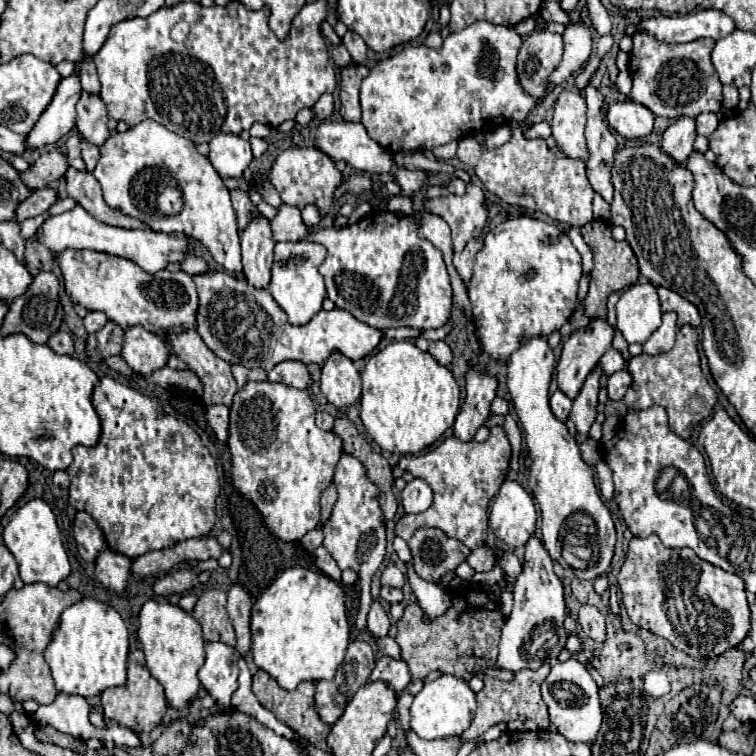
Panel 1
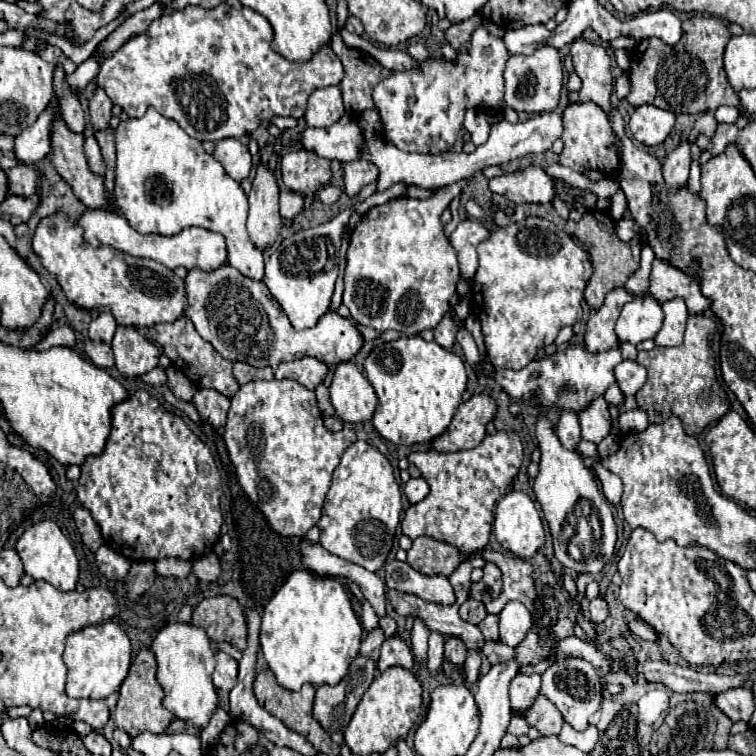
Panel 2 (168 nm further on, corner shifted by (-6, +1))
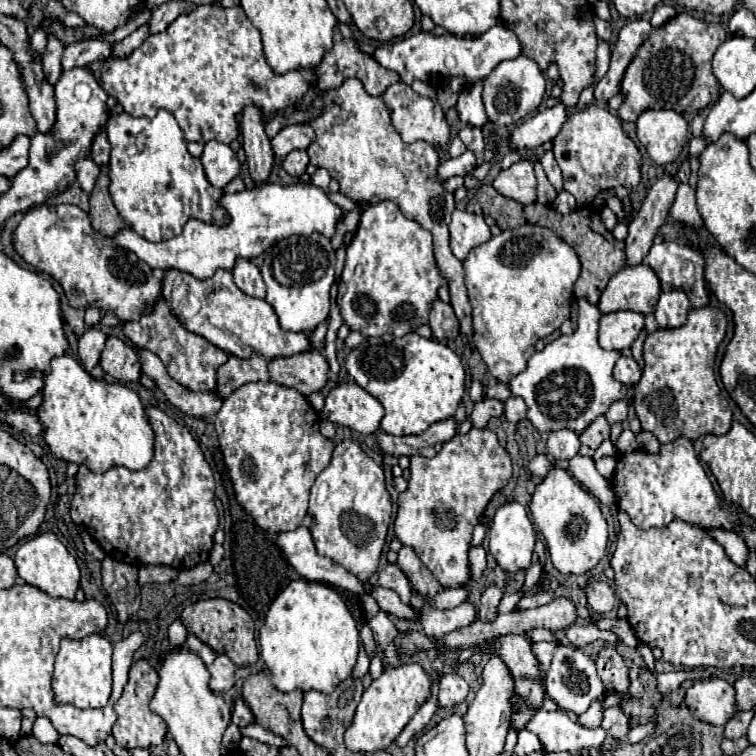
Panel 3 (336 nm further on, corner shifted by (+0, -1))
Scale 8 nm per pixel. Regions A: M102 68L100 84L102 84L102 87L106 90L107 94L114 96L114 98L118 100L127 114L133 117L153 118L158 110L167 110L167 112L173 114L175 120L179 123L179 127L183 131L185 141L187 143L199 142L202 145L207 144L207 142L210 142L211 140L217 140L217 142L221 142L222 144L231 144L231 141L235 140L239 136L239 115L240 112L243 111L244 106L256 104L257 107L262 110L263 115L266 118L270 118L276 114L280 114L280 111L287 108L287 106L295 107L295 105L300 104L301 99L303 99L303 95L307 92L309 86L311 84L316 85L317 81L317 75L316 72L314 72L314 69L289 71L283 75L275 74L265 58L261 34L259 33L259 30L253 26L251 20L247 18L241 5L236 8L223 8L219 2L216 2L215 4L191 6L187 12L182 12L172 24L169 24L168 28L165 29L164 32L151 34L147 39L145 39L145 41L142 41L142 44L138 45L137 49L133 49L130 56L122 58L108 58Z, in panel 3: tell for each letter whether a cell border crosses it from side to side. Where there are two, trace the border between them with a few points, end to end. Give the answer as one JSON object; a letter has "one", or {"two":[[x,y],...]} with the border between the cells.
{"A":"one"}

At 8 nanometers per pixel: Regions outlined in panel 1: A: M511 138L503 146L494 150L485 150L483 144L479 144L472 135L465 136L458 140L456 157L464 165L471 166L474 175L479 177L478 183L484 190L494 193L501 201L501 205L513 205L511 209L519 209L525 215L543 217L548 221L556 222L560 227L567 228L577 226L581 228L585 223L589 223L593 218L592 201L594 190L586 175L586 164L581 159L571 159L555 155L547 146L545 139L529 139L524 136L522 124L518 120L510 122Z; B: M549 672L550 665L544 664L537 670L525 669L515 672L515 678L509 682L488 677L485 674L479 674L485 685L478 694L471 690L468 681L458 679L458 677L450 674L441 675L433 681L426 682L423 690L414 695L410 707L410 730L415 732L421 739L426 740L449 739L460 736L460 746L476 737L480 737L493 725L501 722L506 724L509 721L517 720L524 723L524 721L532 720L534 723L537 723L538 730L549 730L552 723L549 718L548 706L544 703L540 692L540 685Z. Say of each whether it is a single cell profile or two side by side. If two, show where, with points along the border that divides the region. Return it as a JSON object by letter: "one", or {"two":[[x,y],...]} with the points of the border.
{"A":"one","B":{"two":[[476,694],[476,706],[472,721],[460,736]]}}

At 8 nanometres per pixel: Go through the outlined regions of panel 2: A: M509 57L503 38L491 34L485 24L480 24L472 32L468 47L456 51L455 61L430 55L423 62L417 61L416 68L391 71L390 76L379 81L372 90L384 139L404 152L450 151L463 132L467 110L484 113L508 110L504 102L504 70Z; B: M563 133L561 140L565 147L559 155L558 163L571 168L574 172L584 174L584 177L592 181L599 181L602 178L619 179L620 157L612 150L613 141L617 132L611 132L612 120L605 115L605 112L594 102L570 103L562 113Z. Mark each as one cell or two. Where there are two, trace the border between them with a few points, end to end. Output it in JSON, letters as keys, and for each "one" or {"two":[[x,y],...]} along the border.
{"A":"one","B":"one"}

